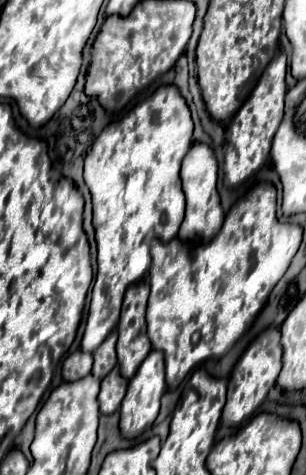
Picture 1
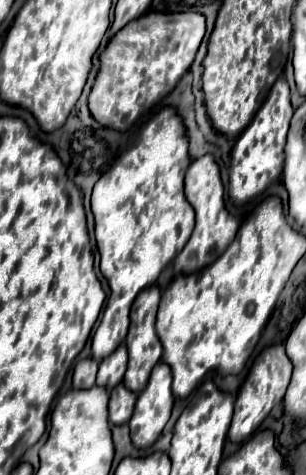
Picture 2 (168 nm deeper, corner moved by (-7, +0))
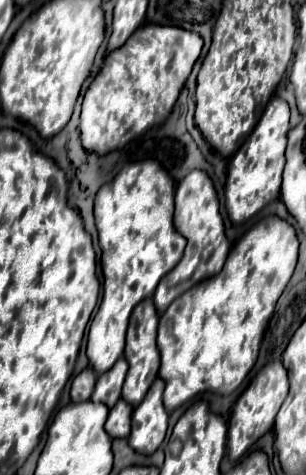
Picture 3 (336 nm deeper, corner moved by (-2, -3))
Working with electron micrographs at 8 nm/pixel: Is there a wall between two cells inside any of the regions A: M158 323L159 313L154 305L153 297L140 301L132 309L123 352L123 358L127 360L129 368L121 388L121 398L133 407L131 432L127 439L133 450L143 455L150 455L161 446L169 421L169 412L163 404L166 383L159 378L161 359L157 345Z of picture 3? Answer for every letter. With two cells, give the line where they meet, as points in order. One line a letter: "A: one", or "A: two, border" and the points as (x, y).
A: two, border (158, 377), (149, 385), (141, 402), (133, 407)

